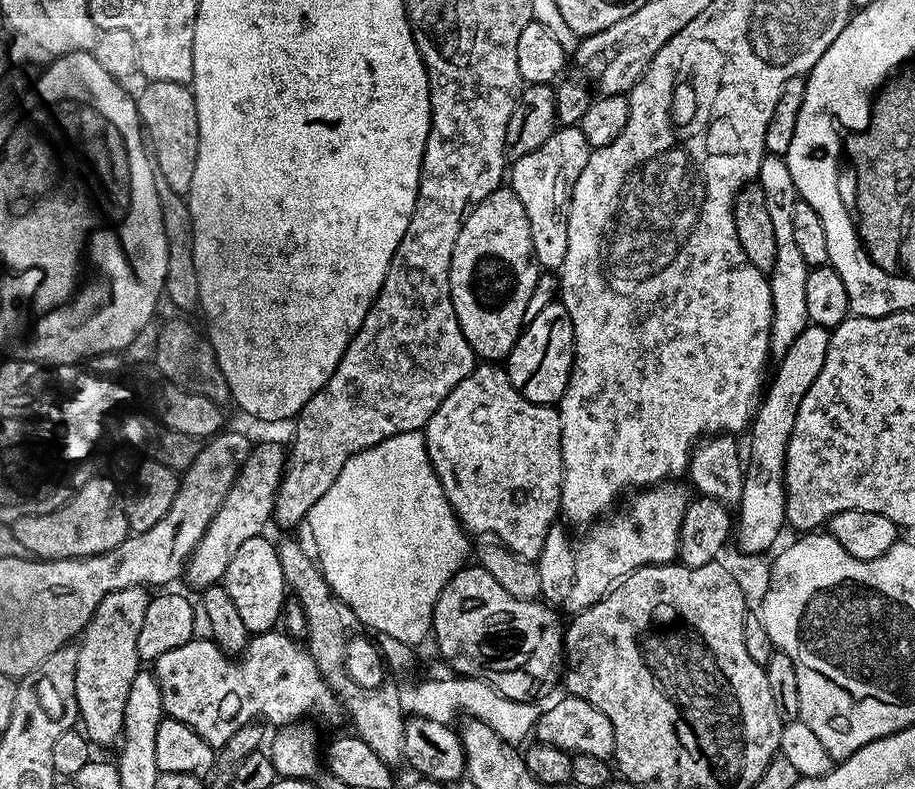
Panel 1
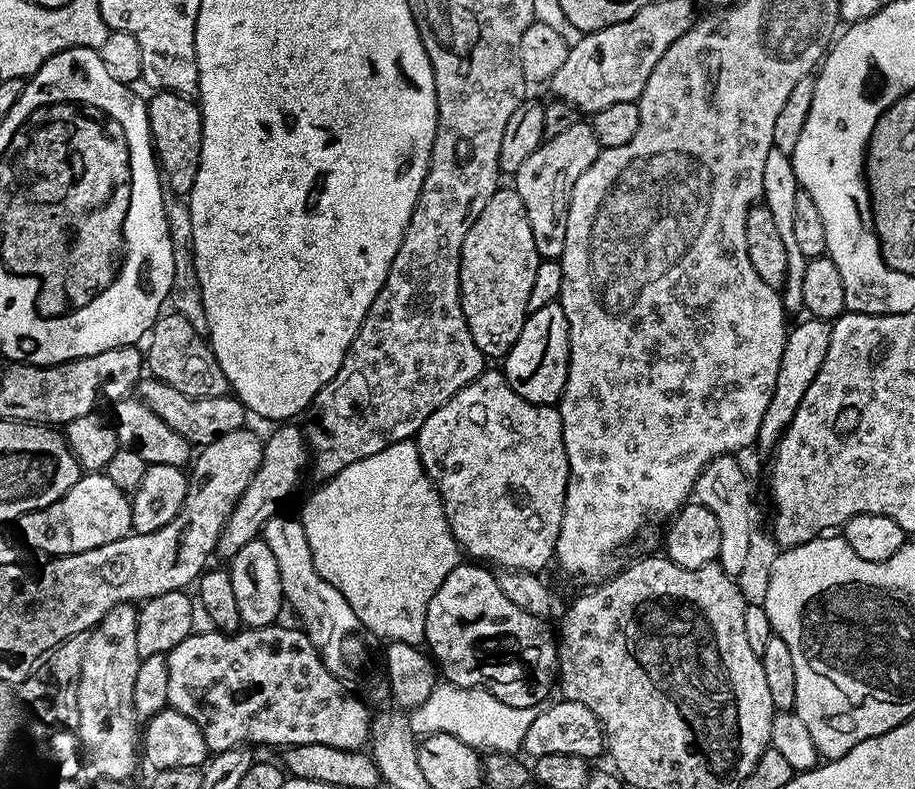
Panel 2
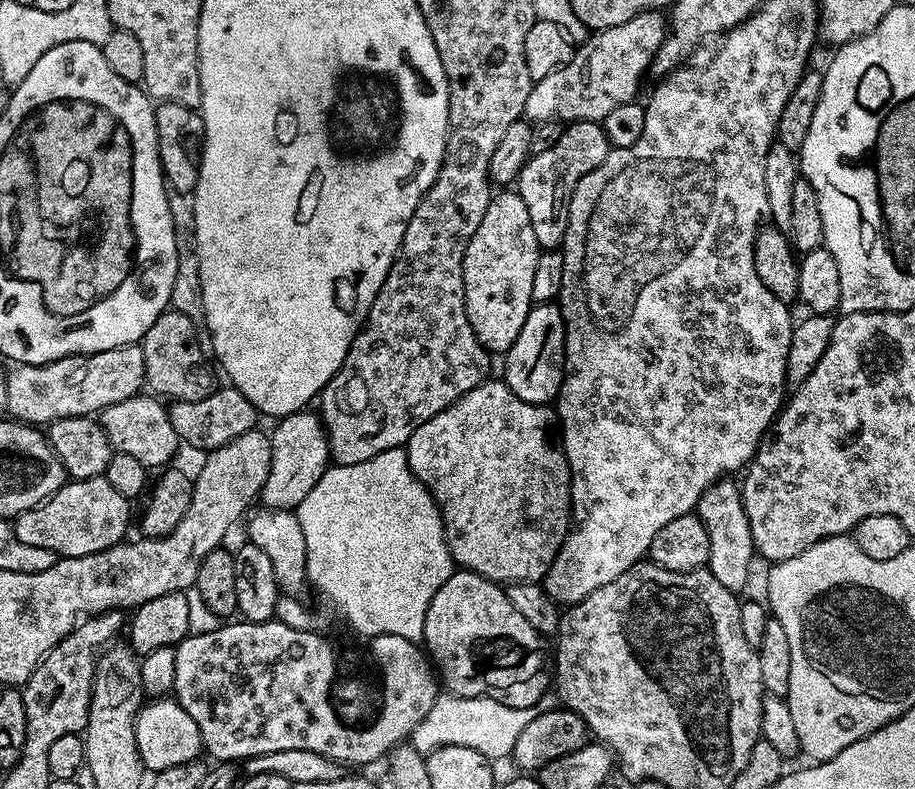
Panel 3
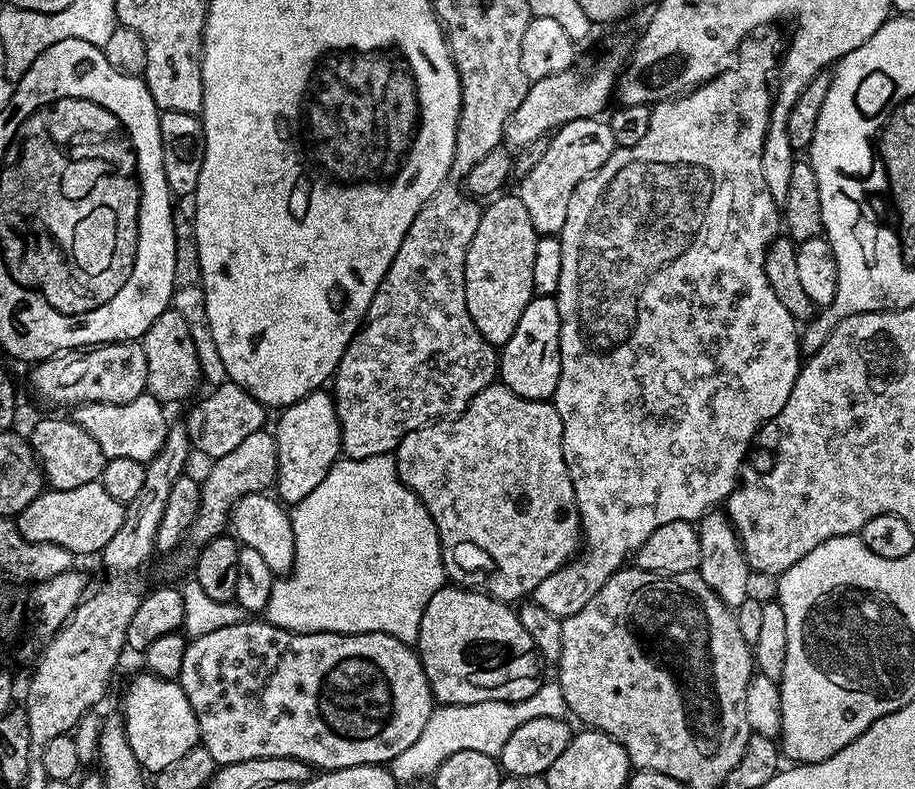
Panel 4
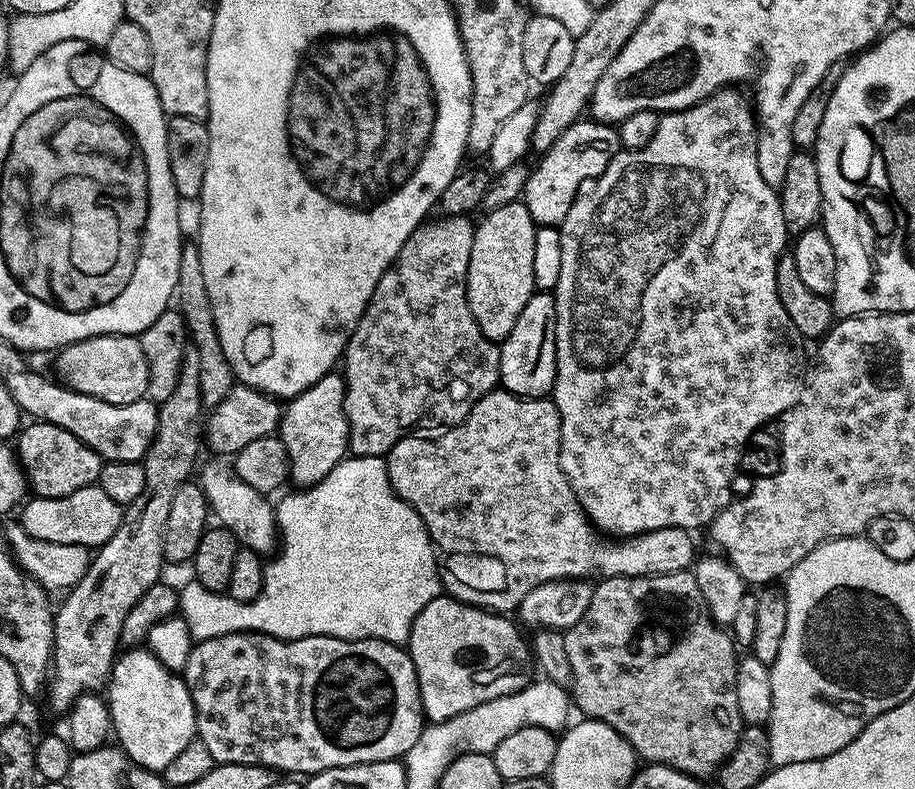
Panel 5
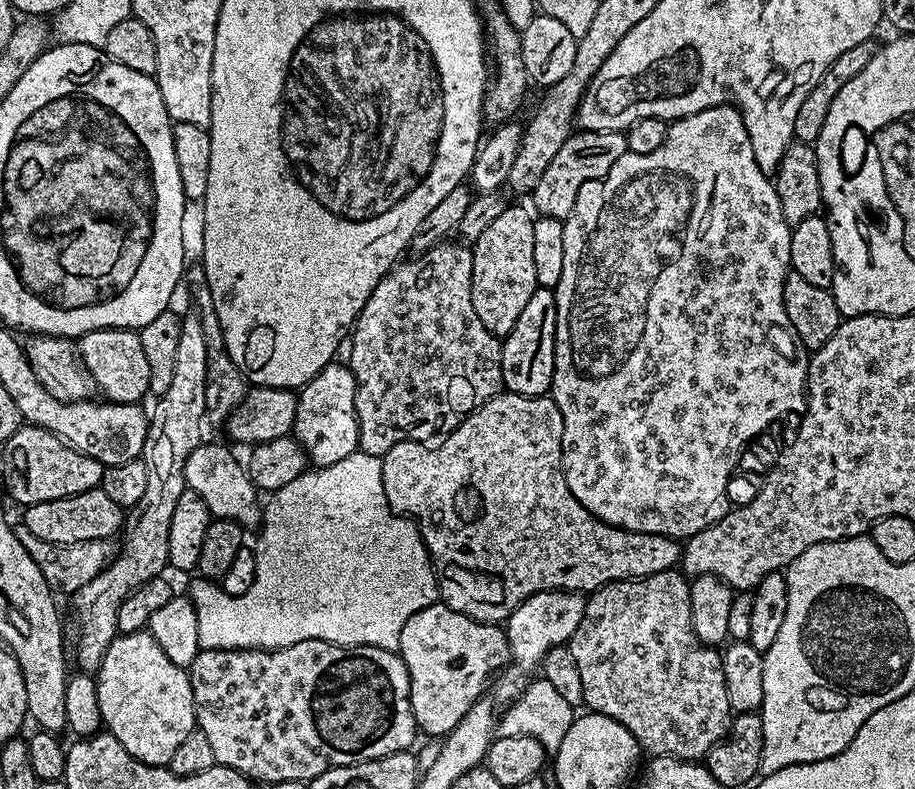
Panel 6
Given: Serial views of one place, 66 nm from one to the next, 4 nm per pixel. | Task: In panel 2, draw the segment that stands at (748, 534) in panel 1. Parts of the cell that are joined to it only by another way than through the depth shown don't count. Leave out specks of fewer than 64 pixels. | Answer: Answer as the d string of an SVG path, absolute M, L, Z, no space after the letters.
M812 317L804 318L800 324L795 324L789 329L786 346L783 347L782 361L778 368L778 377L774 386L774 395L770 398L770 404L766 413L762 416L761 425L756 435L757 447L773 449L780 441L785 429L797 413L798 406L805 397L806 390L817 377L822 368L826 353L830 348L830 334L832 326L829 321L818 320Z

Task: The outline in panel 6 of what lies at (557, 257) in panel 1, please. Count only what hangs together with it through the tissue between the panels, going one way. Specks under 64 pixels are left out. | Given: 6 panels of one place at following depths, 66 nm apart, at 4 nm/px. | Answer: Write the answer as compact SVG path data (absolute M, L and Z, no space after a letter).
M577 131L569 136L568 140L558 150L554 162L546 166L546 174L538 181L538 186L530 193L531 207L540 216L549 216L559 220L567 220L574 210L574 202L578 198L578 190L587 180L599 180L607 168L614 166L618 158L628 151L628 138L624 132L585 132Z

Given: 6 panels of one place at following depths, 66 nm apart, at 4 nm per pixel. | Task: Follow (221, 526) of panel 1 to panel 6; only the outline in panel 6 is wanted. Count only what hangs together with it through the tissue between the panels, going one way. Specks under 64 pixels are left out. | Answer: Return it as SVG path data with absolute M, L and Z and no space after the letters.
M344 362L327 364L310 383L299 389L296 397L298 414L294 414L291 435L315 467L334 466L334 462L342 462L342 458L350 458L350 454L358 451L355 397L356 379L352 369Z

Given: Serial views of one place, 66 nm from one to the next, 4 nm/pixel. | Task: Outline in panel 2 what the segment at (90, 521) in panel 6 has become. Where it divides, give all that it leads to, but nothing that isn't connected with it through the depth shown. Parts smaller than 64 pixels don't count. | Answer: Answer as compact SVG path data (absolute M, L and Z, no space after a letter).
M89 471L87 474L81 475L80 480L74 482L74 486L70 486L70 490L66 490L66 494L62 494L62 498L58 498L58 502L50 502L50 506L22 514L14 521L14 524L15 527L20 527L20 533L18 533L19 539L27 548L32 549L33 553L40 554L40 552L45 552L45 557L48 558L69 556L70 554L82 554L86 550L98 550L98 546L106 546L106 542L118 542L122 538L126 538L130 535L132 532L132 501L129 493L123 492L114 486L114 483L103 471Z

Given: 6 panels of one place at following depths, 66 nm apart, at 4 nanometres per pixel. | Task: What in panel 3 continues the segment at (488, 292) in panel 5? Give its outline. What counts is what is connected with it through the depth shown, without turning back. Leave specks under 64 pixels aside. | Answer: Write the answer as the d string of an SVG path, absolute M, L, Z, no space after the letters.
M497 191L466 246L462 266L466 318L478 342L489 354L508 353L526 323L526 314L530 314L534 303L534 266L538 266L541 251L538 238L534 238L534 226L530 226L526 202L522 202L519 191Z

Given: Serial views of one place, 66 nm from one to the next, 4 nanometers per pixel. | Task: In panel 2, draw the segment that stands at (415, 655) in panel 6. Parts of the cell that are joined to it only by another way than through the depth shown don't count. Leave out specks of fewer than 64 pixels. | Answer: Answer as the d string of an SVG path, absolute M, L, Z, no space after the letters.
M461 562L450 570L450 574L446 574L446 582L438 586L438 594L430 598L423 643L438 665L439 675L447 683L466 688L484 687L506 706L535 708L549 699L548 691L551 688L553 691L558 676L558 640L553 629L552 632L548 629L548 623L547 619L522 610L522 606L514 606L514 602L502 594L502 586L498 586L495 575L487 567L476 562Z

